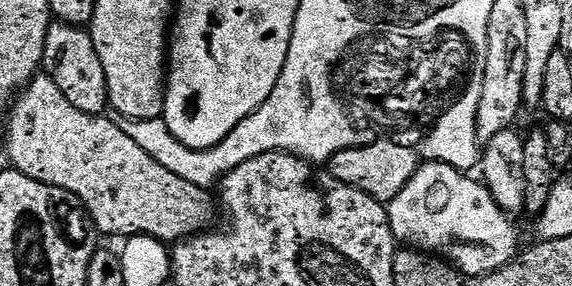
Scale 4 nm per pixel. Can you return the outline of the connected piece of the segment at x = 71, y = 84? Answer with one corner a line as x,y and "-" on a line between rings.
50,23
45,43
44,67
51,70
55,86
63,90
63,98
71,102
83,114
100,116
109,108
107,74
103,74
103,62
95,54
95,42
89,37
84,27
76,24

